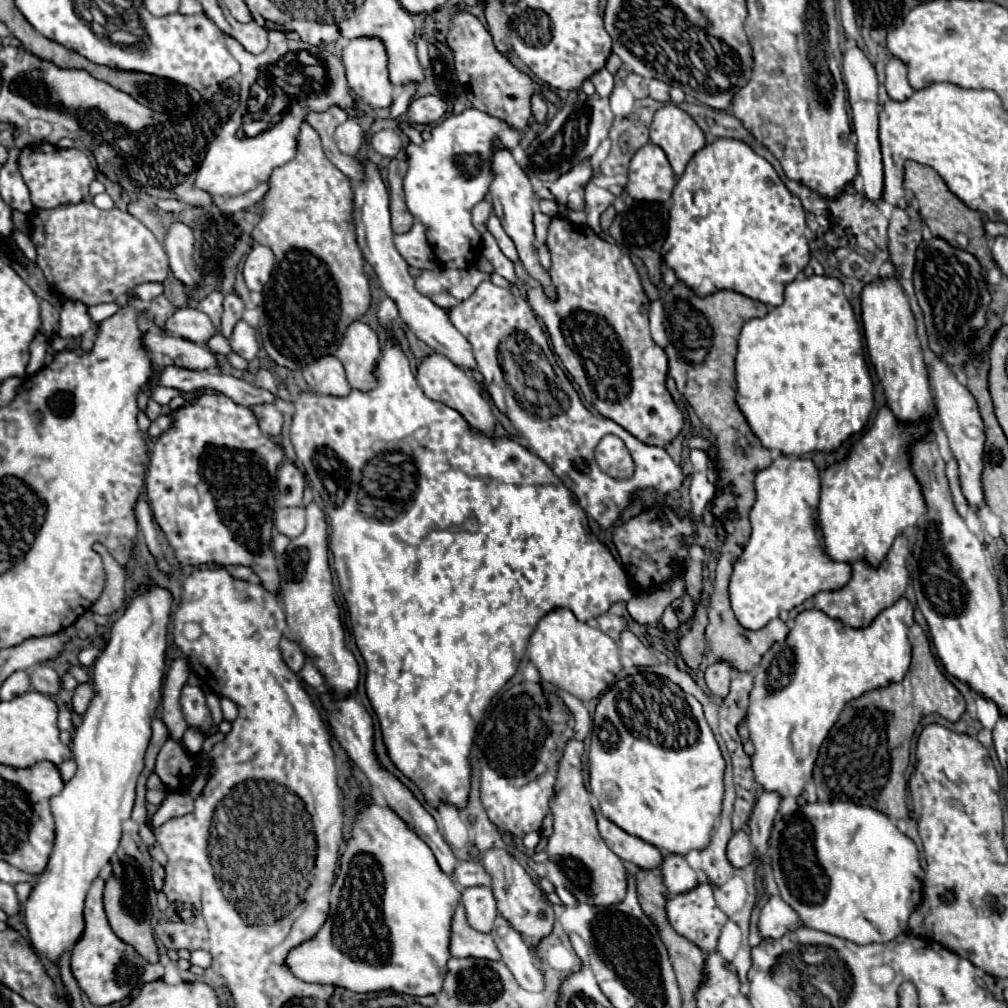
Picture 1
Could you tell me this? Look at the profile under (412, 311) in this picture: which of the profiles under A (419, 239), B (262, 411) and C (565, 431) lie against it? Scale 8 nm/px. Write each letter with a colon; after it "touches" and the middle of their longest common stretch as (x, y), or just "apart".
A: touches (400, 253)
B: apart
C: touches (463, 337)

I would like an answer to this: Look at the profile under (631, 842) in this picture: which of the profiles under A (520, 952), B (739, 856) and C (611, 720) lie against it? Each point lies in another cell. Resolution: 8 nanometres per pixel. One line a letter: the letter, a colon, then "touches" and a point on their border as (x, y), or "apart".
A: apart
B: apart
C: touches (627, 831)

